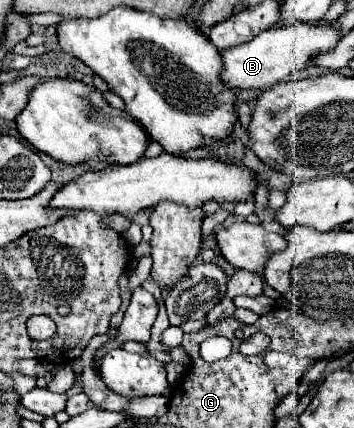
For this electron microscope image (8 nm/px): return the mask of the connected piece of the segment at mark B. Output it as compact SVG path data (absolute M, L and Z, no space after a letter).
M294 23L288 27L272 27L258 33L252 41L228 47L220 51L222 57L222 83L230 89L268 89L284 79L290 79L296 71L310 63L312 53L330 49L338 41L338 33L330 25L318 23Z

